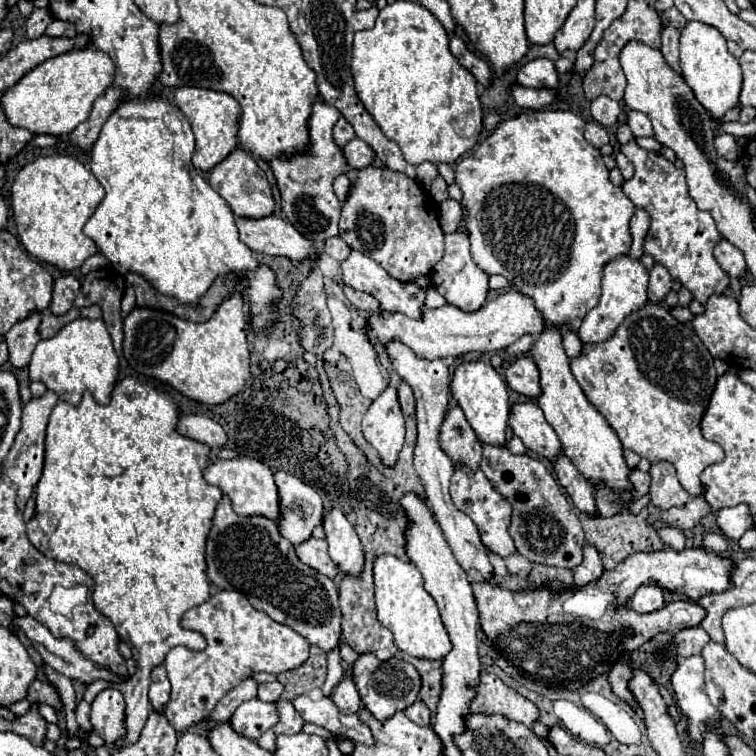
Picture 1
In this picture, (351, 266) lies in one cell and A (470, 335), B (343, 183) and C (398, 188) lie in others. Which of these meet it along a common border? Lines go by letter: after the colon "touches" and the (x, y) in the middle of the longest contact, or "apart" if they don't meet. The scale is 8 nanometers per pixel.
A: touches (408, 315)
B: apart
C: touches (381, 266)

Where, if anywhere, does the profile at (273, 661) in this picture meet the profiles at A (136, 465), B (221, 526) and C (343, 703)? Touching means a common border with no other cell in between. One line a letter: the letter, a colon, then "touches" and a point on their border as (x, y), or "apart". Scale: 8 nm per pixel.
A: touches (189, 630)
B: touches (267, 614)
C: apart

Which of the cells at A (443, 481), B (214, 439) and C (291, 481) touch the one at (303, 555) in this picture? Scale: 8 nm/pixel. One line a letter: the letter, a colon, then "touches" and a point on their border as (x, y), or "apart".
A: apart
B: apart
C: touches (302, 541)

